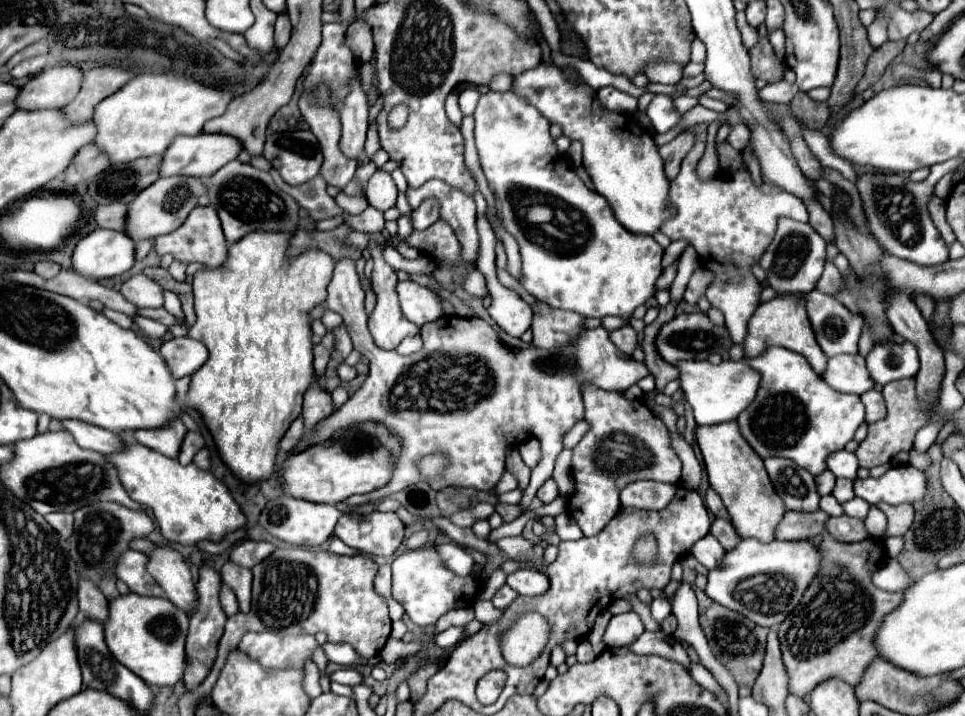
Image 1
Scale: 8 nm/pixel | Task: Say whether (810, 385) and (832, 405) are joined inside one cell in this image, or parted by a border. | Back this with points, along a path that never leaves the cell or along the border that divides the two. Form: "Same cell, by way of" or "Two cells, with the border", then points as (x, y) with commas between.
Same cell, by way of (813, 386)

